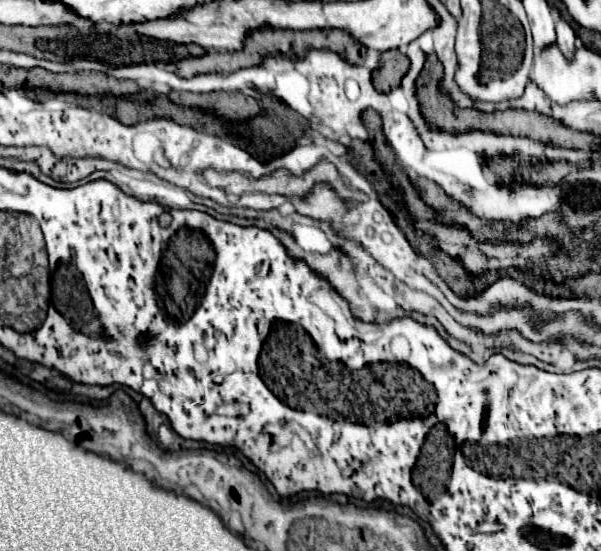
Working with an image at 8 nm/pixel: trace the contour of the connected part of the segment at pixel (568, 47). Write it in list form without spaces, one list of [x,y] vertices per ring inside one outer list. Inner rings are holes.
[[[557,16],[557,20],[555,20],[555,28],[557,28],[557,44],[559,44],[559,48],[563,50],[563,54],[567,58],[571,58],[571,54],[575,52],[575,44],[573,44],[575,32],[571,30],[571,26],[561,16]]]

